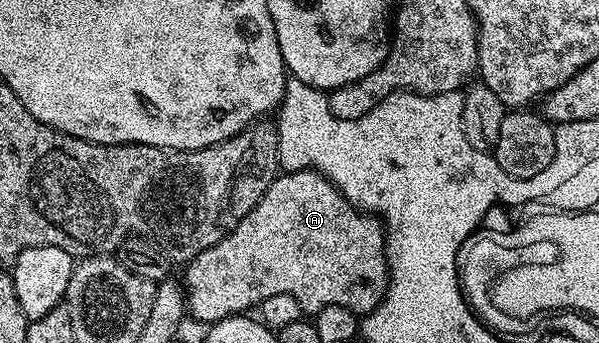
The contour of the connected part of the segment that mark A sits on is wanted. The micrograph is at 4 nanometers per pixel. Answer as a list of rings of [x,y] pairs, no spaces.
[[[301,169],[295,173],[283,172],[275,177],[268,187],[268,191],[264,191],[260,203],[256,203],[256,207],[252,207],[252,211],[248,211],[248,215],[244,215],[244,219],[240,219],[240,223],[236,223],[234,230],[224,239],[220,239],[220,243],[200,251],[196,257],[189,258],[187,265],[190,266],[186,269],[186,281],[184,280],[186,307],[191,318],[194,316],[196,320],[206,321],[205,323],[223,321],[225,317],[231,315],[245,314],[250,311],[253,305],[254,308],[261,306],[262,301],[268,299],[268,295],[292,295],[296,299],[296,303],[300,303],[302,312],[306,315],[319,313],[324,307],[332,307],[333,305],[348,307],[348,311],[365,315],[372,312],[382,302],[383,297],[386,296],[386,286],[388,284],[384,226],[381,220],[377,216],[354,208],[349,199],[323,173],[317,173],[314,169]]]

